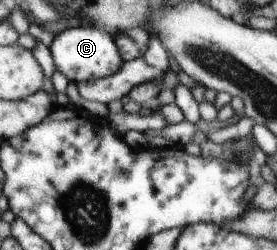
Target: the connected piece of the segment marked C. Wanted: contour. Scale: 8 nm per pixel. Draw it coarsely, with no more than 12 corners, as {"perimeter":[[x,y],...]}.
{"perimeter":[[89,25],[56,34],[58,71],[75,84],[124,64],[116,37]]}

